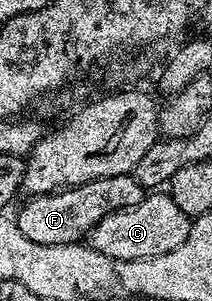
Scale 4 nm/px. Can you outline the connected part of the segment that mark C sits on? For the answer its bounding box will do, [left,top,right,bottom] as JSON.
[90,191,192,261]

